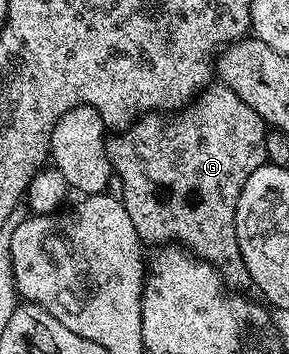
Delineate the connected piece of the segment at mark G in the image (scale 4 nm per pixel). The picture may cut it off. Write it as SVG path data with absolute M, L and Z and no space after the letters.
M212 84L190 106L185 106L182 110L172 113L170 117L159 112L147 114L133 123L127 130L112 133L107 138L107 155L111 161L114 177L117 179L117 186L119 182L120 191L118 190L118 193L121 195L123 207L125 212L129 212L129 220L133 220L133 228L137 228L137 236L140 242L144 244L150 244L150 242L159 242L155 244L178 244L190 250L195 257L209 263L222 276L223 281L227 283L232 291L246 291L251 286L251 277L249 276L249 268L245 268L241 248L237 244L237 224L235 223L237 200L241 196L241 188L245 188L245 180L249 180L249 176L253 176L253 172L257 172L257 168L261 168L267 162L265 140L267 139L268 129L267 123L261 120L261 116L257 116L257 112L253 112L253 108L249 108L249 104L245 104L245 100L241 100L241 96L237 96L237 92L233 92L228 86L222 84Z

